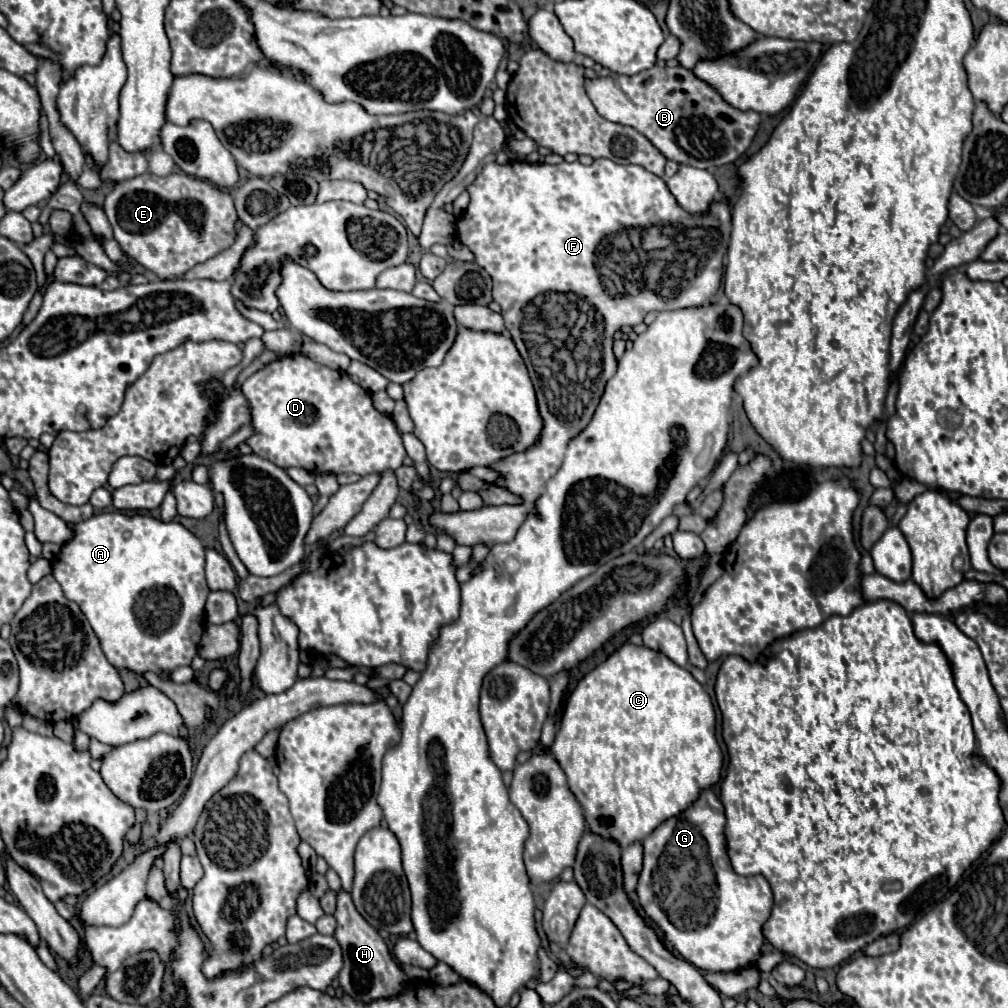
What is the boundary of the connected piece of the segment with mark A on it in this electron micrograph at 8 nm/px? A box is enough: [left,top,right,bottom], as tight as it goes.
[52,512,208,680]

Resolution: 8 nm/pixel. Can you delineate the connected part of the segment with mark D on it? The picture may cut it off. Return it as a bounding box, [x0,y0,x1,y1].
[242,354,406,474]

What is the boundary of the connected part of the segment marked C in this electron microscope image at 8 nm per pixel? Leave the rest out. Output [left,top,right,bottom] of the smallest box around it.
[550,642,722,848]

